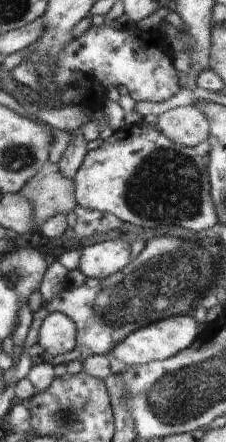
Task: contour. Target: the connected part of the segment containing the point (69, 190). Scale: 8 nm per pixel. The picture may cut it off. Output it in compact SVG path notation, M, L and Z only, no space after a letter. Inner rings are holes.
M48 162L41 167L37 176L34 176L18 193L31 201L35 211L35 223L38 227L41 223L45 223L49 217L52 217L53 214L67 215L74 211L78 205L74 185L75 182L73 180L69 180L61 174L57 164Z

